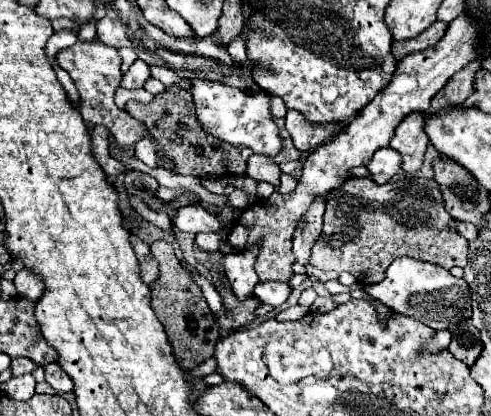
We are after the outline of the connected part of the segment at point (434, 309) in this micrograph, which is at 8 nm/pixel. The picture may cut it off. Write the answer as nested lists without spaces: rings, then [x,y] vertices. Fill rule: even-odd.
[[[408,256],[396,258],[388,266],[388,274],[384,282],[378,282],[374,286],[368,286],[366,292],[392,308],[394,312],[402,316],[412,316],[434,330],[452,328],[460,320],[468,320],[472,314],[472,294],[464,280],[456,282],[456,278],[450,272],[436,264],[432,264]],[[422,288],[422,290],[420,290]]]

